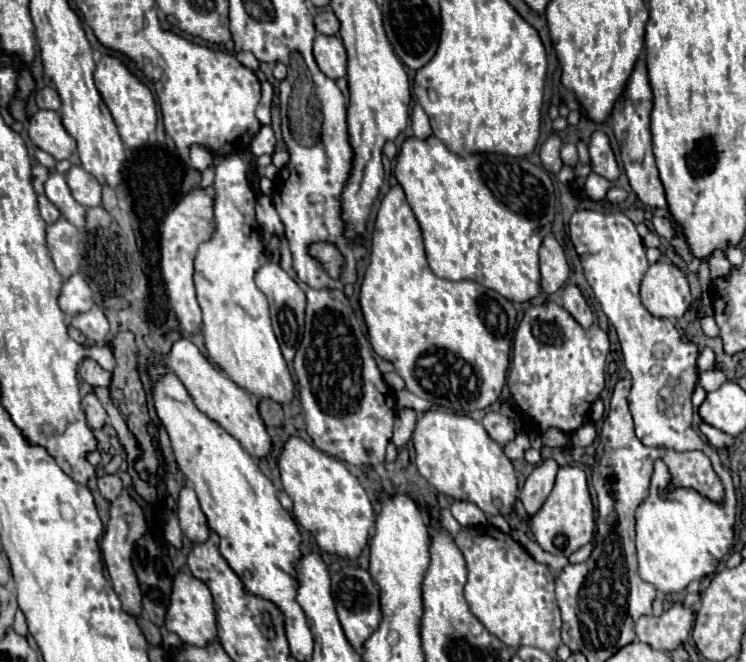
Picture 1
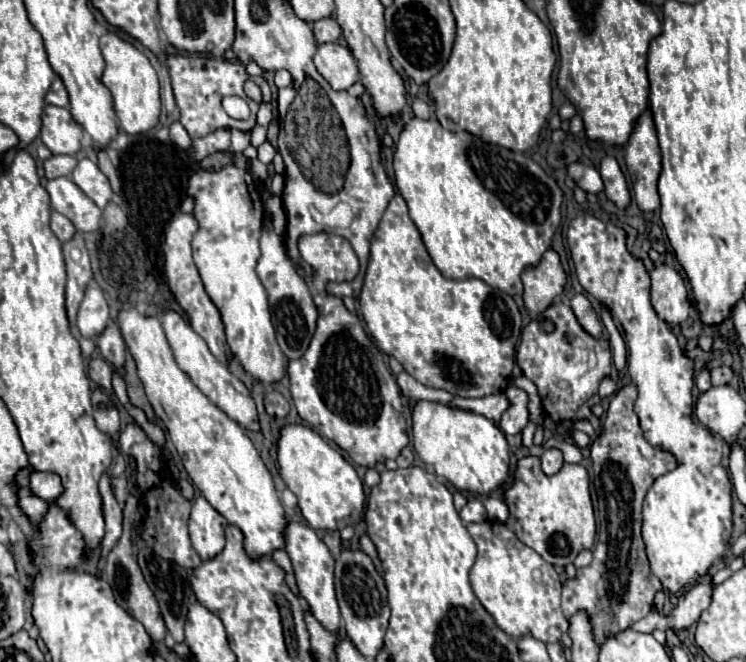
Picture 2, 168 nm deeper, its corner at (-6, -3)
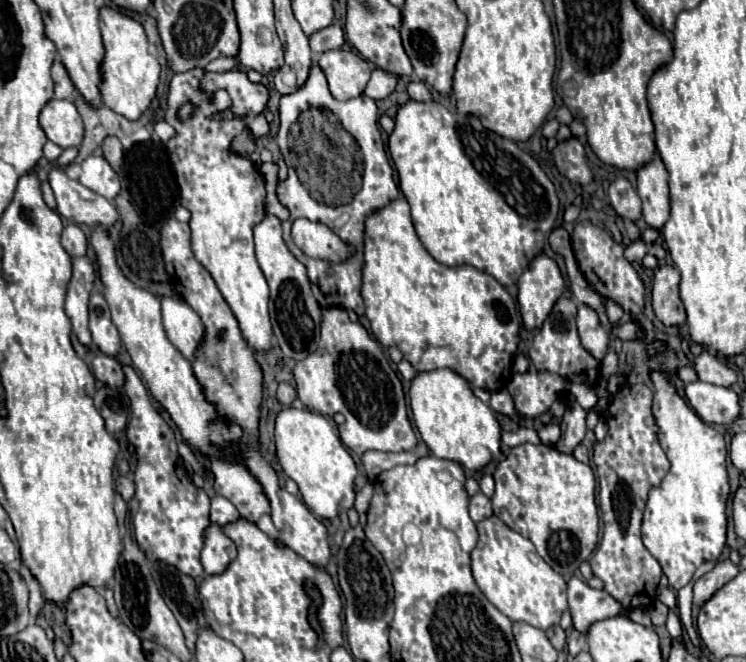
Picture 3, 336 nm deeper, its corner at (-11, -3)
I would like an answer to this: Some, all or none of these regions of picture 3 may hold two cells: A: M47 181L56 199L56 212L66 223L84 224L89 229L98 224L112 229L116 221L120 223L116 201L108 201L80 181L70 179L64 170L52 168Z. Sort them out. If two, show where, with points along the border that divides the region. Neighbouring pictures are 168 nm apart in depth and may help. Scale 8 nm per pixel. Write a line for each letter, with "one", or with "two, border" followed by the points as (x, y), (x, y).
A: one

